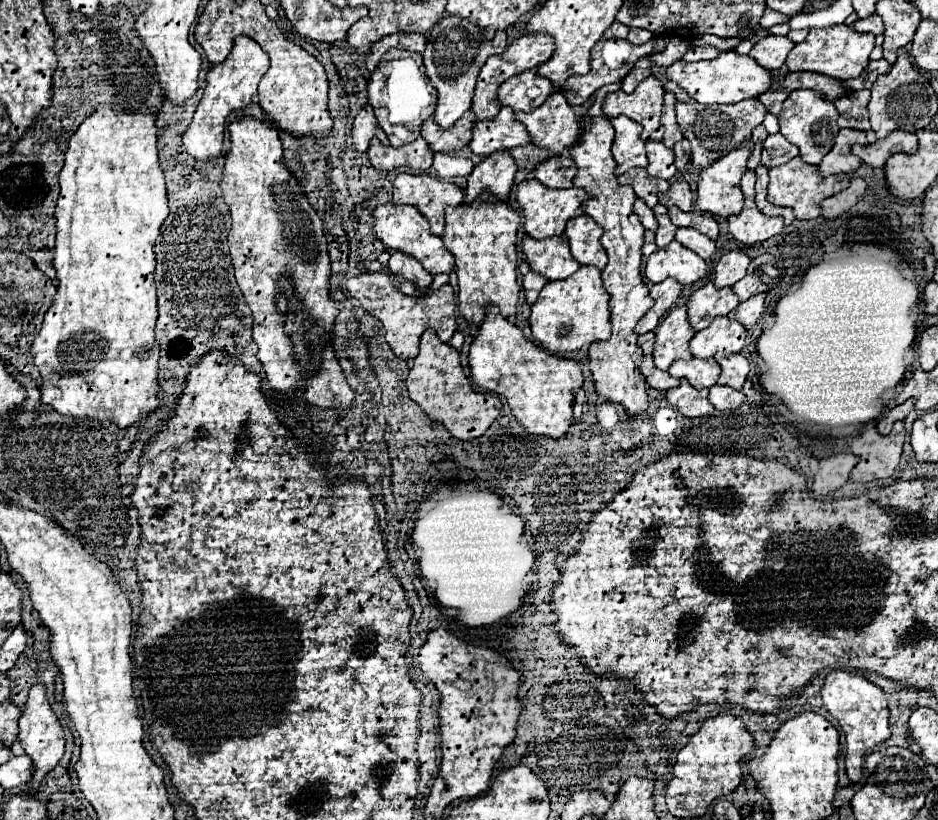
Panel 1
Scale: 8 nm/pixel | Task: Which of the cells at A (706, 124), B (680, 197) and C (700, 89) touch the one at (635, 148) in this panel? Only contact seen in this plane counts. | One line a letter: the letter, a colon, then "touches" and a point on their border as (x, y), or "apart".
A: apart
B: apart
C: apart

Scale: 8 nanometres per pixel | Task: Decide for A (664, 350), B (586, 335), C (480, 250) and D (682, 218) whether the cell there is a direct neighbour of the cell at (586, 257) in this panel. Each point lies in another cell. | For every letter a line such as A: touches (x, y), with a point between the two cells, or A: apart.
A: apart
B: touches (592, 265)
C: apart
D: apart

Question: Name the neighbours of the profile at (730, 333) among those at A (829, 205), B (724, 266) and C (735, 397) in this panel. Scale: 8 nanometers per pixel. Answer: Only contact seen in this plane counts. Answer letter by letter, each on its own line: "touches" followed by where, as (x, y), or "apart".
A: apart
B: apart
C: apart

